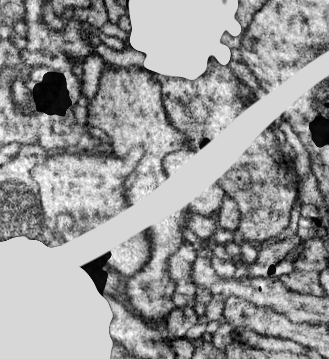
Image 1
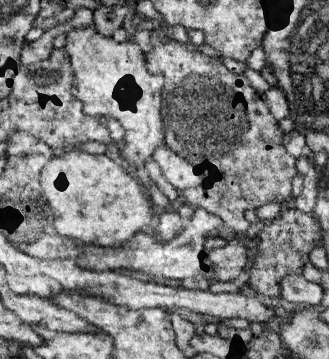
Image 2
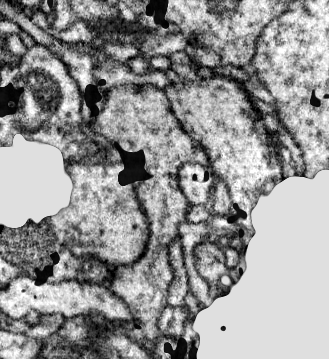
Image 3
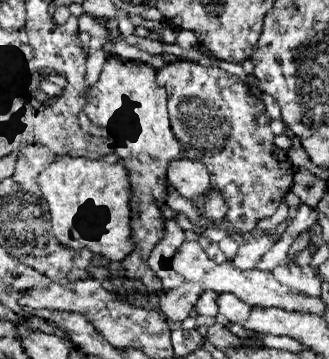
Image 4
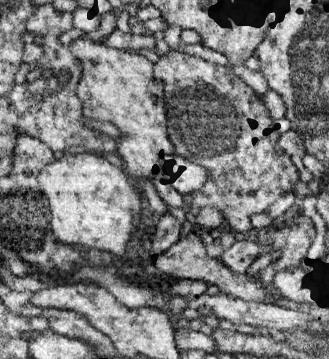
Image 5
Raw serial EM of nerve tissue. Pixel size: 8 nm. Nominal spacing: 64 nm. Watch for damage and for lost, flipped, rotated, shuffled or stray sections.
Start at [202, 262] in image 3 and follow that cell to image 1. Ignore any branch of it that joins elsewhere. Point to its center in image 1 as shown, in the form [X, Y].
[225, 269]

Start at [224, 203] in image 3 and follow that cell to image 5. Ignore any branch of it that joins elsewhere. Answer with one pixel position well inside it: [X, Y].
[208, 216]

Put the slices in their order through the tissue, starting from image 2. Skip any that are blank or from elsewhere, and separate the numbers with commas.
2, 5, 4, 1, 3

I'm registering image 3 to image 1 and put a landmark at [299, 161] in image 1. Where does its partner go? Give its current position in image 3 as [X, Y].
[291, 151]

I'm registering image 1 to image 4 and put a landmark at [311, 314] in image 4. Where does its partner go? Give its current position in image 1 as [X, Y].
[313, 316]

